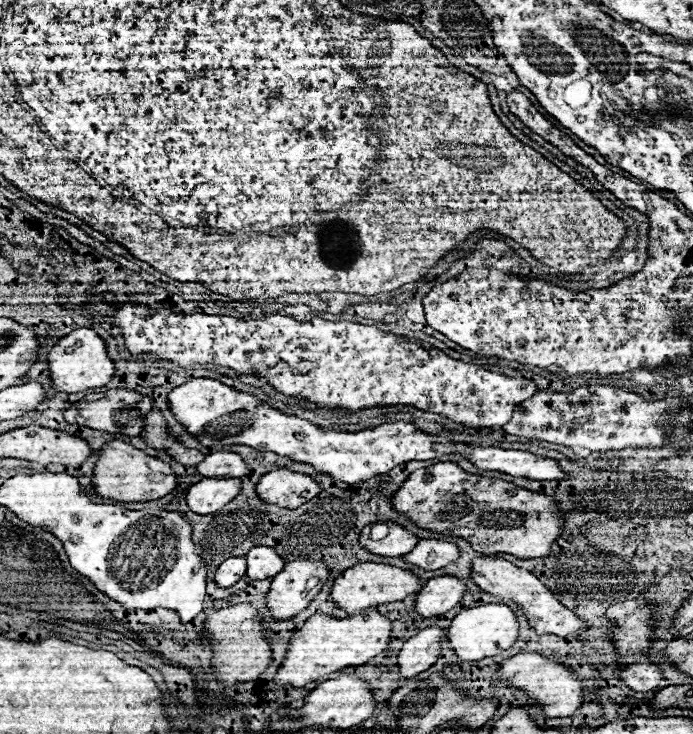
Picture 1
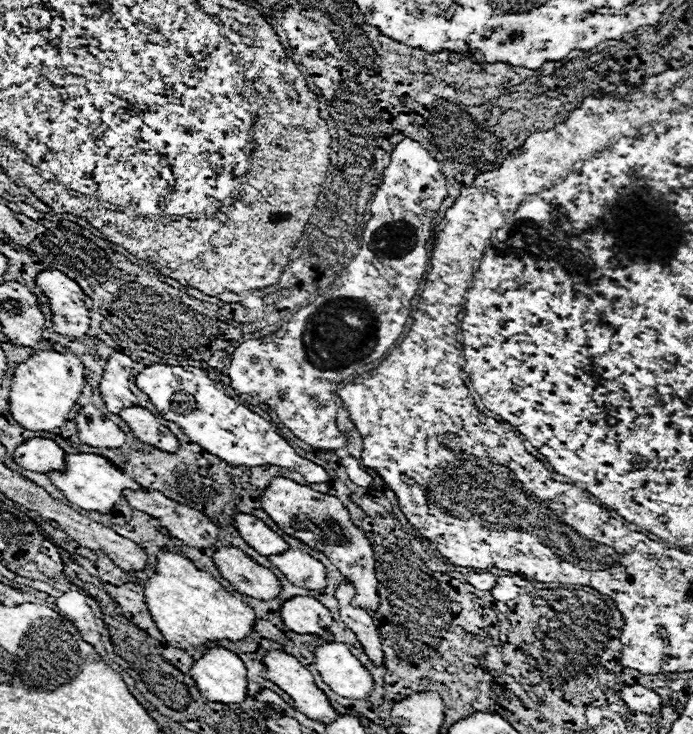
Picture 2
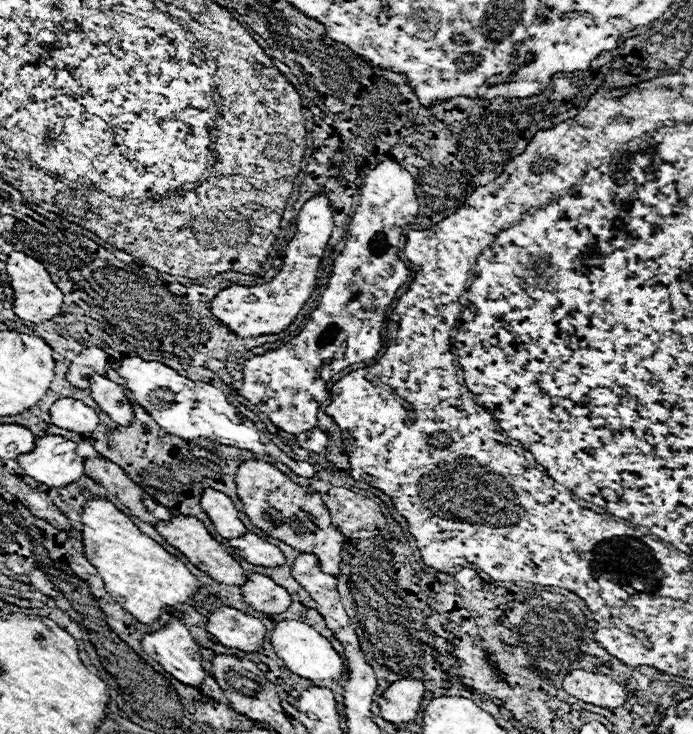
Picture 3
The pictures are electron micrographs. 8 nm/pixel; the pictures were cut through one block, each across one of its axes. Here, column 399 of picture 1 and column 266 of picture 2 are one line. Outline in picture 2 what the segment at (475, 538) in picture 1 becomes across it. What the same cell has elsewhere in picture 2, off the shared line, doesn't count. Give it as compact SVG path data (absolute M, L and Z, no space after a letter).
M278 476L272 480L272 486L268 486L262 494L262 508L272 516L272 520L288 534L298 538L300 542L308 544L312 550L318 550L330 558L330 562L352 582L356 588L354 604L364 608L370 616L380 606L378 596L378 580L376 580L376 560L372 544L368 542L362 528L358 528L352 520L348 510L342 506L342 502L336 496L328 496L322 492L316 492L308 486L302 486L294 480Z

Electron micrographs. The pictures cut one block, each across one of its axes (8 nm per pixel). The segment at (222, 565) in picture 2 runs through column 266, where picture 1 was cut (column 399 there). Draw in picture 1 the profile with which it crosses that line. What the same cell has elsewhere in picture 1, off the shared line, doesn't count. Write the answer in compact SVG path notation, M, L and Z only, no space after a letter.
M362 562L356 564L348 570L344 570L332 586L332 602L346 610L348 614L356 614L362 612L364 608L374 608L380 604L388 604L388 602L396 602L396 600L404 600L410 594L420 592L420 588L424 586L422 580L418 580L412 572L402 570L402 568L392 568L386 564L376 564L376 562Z

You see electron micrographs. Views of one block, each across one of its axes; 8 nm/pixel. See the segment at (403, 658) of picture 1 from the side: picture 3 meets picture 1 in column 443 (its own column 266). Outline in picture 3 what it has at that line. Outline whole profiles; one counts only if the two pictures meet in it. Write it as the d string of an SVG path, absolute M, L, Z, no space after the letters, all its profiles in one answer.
M218 608L208 618L208 632L226 648L236 648L246 654L262 654L264 642L268 640L268 630L264 624L240 610Z

